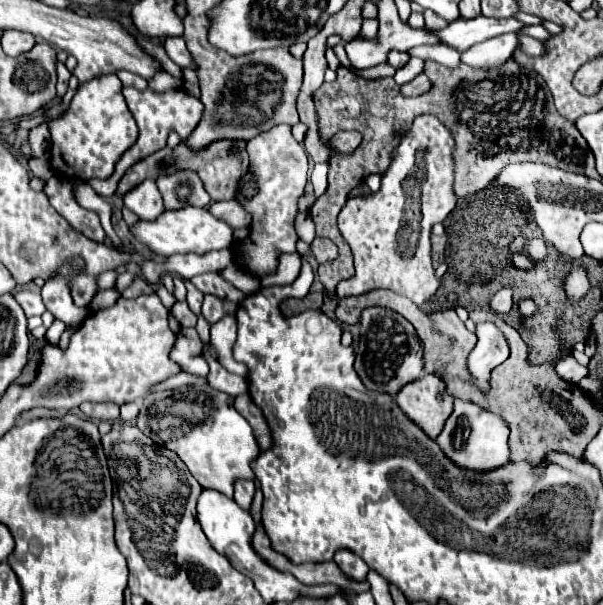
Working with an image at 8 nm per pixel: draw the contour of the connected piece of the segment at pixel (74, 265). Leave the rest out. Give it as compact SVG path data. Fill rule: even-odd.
M78 256L68 258L62 262L62 266L58 266L58 270L42 286L42 300L46 310L50 310L54 318L72 326L78 326L86 318L86 310L74 306L70 296L70 282L74 276L82 274L84 270L82 266L84 266L82 258Z

